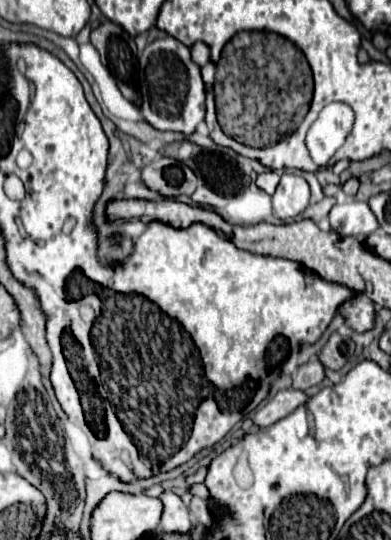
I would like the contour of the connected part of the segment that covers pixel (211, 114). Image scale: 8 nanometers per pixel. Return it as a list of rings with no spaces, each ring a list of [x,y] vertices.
[[[208,87],[206,90],[206,115],[205,115],[205,121],[207,125],[211,124],[211,119],[216,117],[216,105],[214,101],[214,93],[212,87]]]

